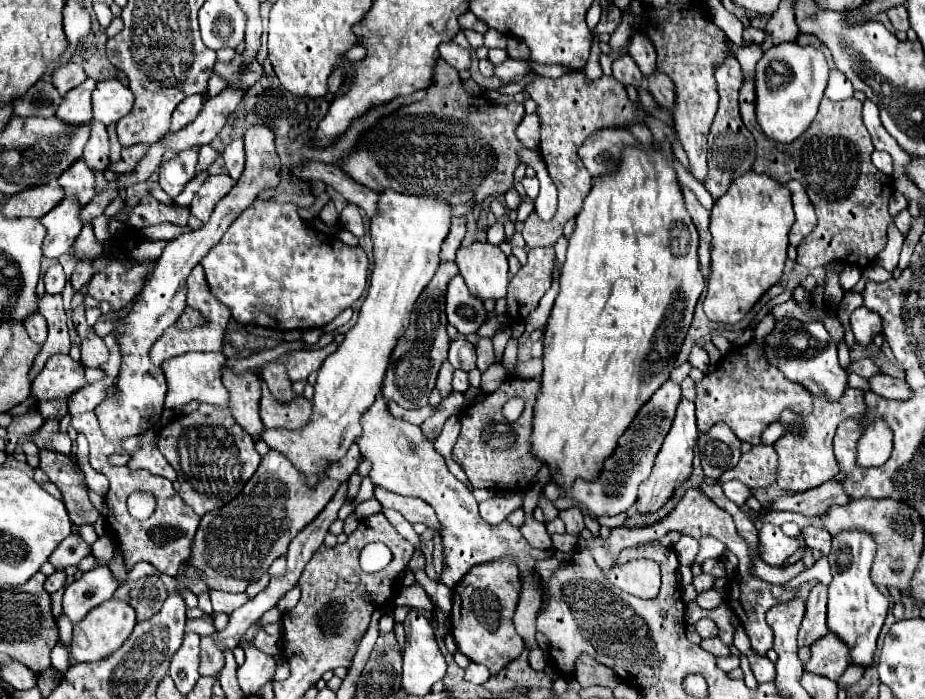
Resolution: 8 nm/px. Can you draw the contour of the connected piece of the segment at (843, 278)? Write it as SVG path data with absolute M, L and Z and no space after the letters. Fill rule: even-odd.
M853 265L845 266L845 270L839 274L839 283L845 292L850 291L860 280L861 271ZM853 281L853 284L851 282Z

